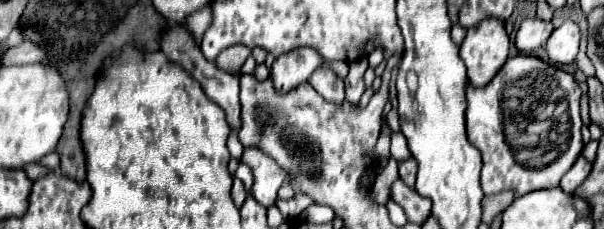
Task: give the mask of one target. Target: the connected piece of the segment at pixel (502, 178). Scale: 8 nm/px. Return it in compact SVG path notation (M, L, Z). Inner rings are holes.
M526 54L508 58L504 70L500 70L486 88L472 88L470 84L466 90L468 98L466 130L468 130L468 140L482 152L484 158L482 178L480 178L482 192L498 194L502 190L514 190L516 196L524 196L534 190L558 186L560 178L572 168L578 154L582 152L580 96L582 90L568 72L550 66L536 56L526 56Z

